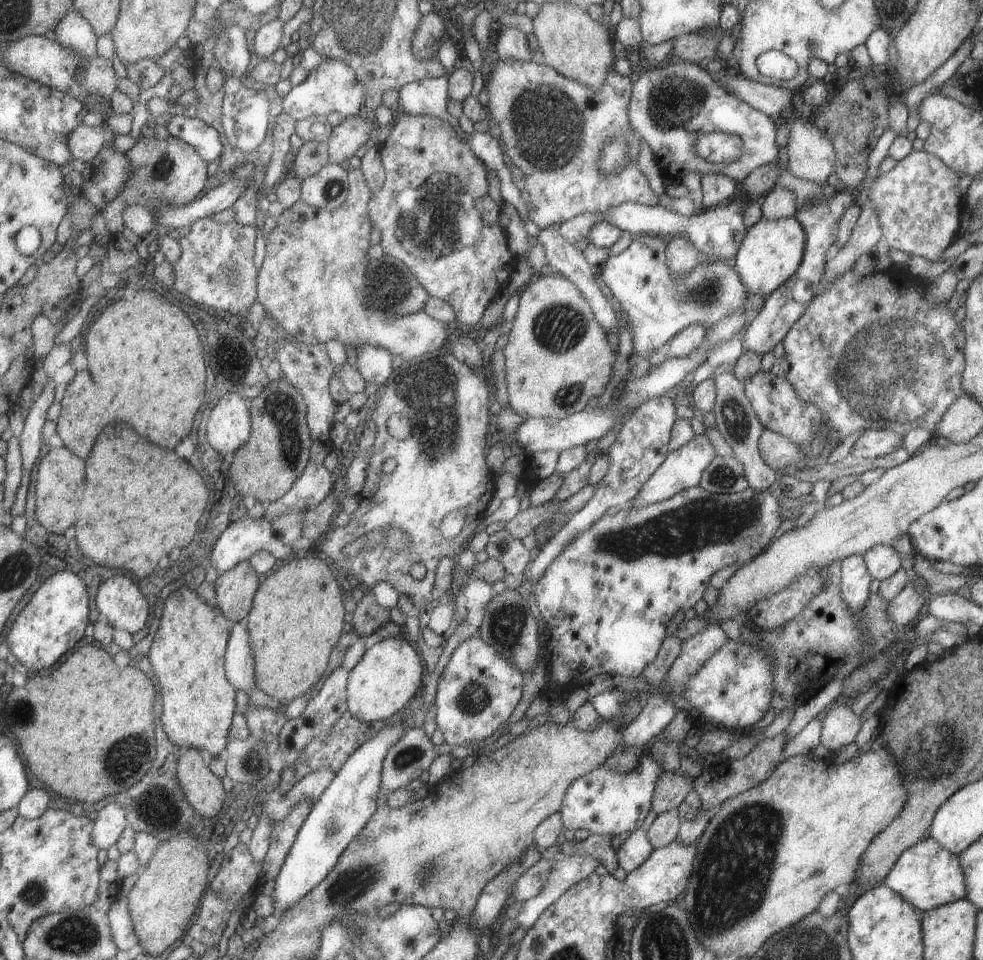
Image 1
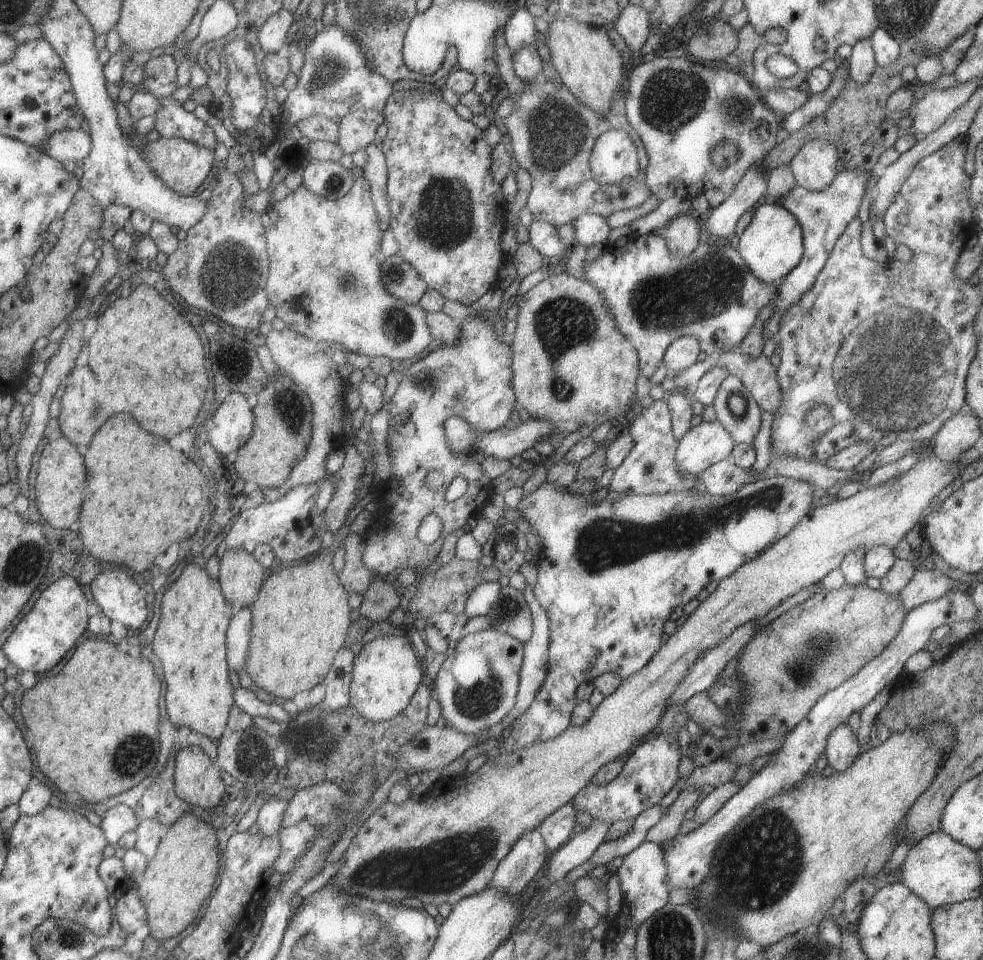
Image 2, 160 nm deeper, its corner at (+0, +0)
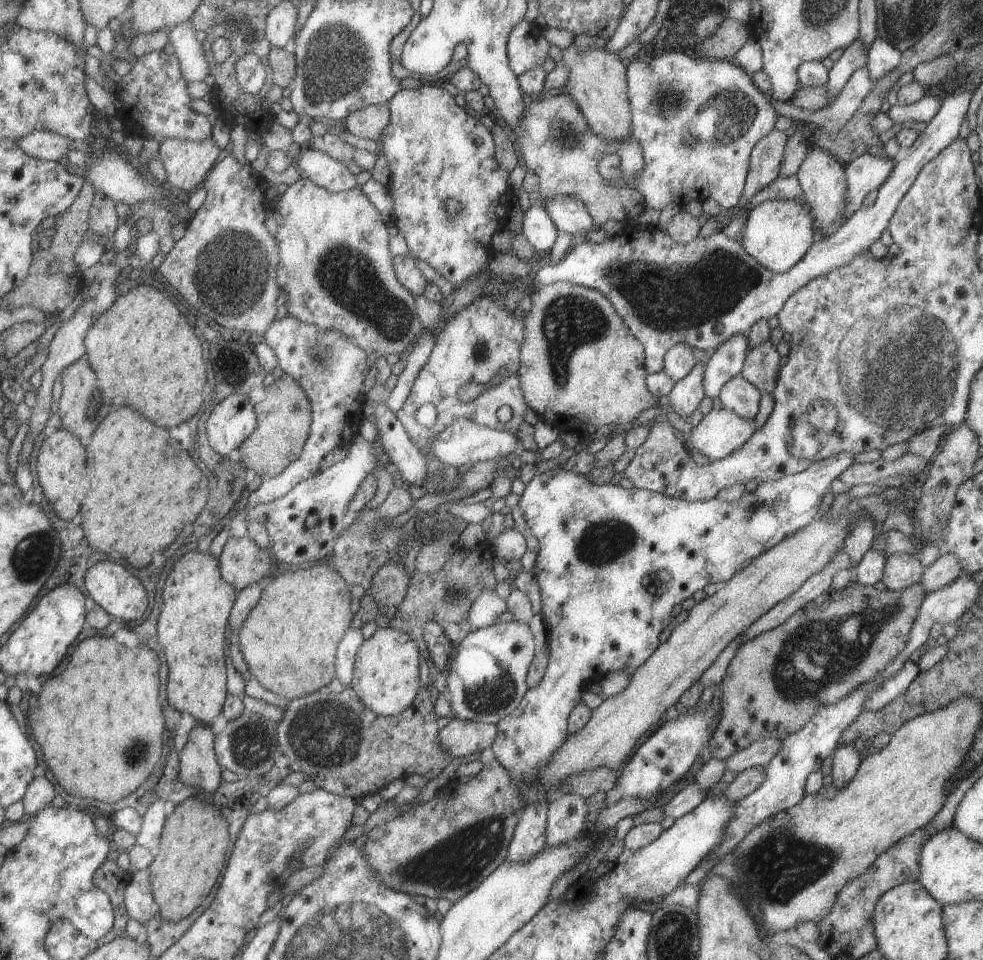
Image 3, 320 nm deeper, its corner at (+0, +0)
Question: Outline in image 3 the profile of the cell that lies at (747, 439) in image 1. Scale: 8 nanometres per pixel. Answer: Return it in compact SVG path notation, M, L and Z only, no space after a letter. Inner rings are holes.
M737 374L723 384L718 398L724 409L732 410L737 416L750 419L758 411L760 390Z

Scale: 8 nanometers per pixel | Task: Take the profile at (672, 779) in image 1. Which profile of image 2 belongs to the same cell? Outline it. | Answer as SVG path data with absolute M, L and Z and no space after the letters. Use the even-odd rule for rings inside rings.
M719 757L706 765L694 767L692 773L686 779L682 789L689 785L717 786L731 780L737 770L737 763L725 757Z

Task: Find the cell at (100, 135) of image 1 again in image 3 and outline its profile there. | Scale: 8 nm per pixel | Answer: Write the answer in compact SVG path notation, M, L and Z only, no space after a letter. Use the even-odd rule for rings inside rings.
M35 131L18 140L31 156L44 161L58 161L69 152L69 140L56 132Z

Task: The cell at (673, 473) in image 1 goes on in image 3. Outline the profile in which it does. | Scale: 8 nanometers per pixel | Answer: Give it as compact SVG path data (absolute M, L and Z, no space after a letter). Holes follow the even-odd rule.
M723 407L711 411L688 434L677 432L690 454L690 446L709 460L719 460L738 449L758 428L754 417L746 419Z

